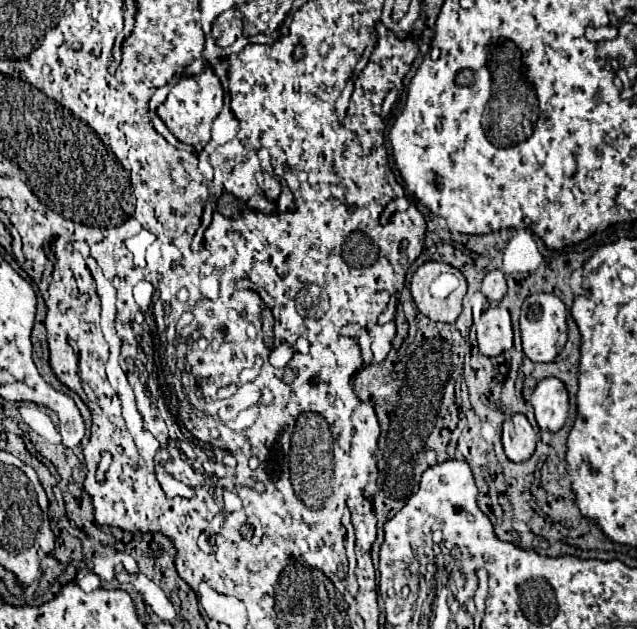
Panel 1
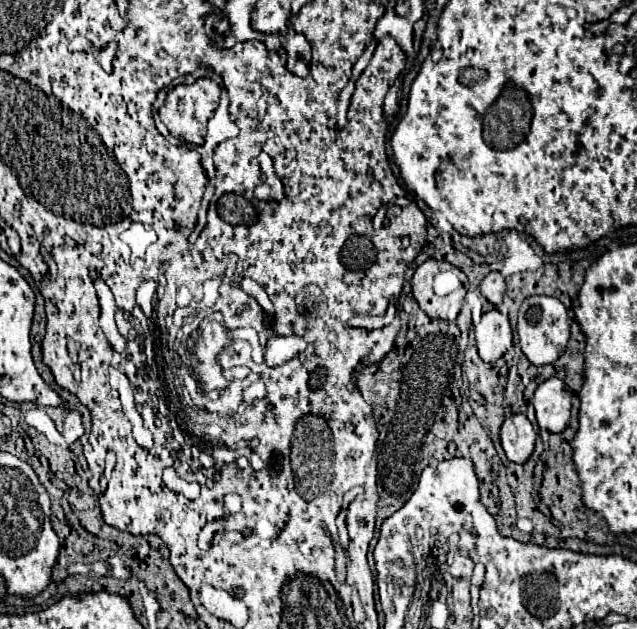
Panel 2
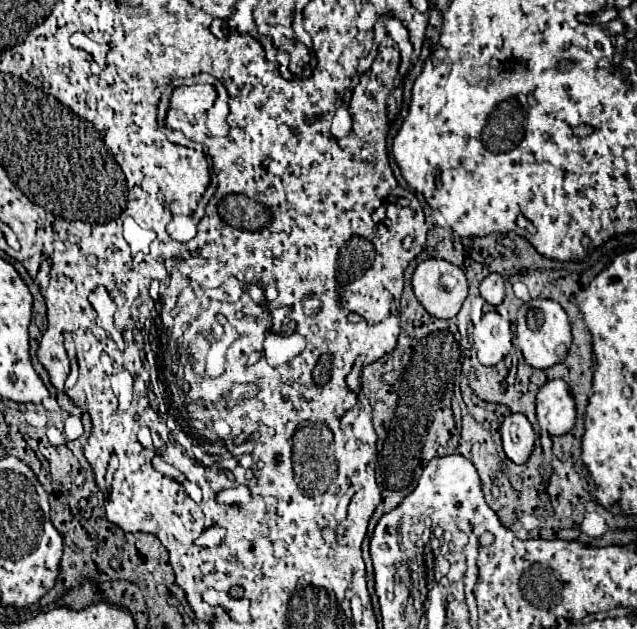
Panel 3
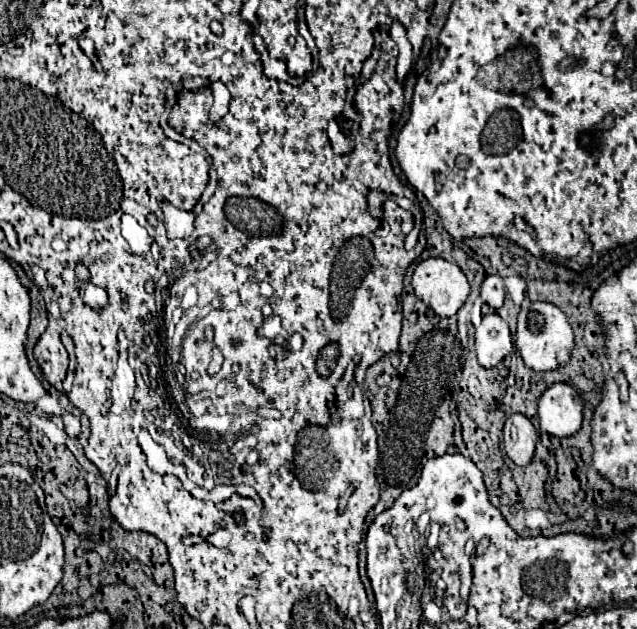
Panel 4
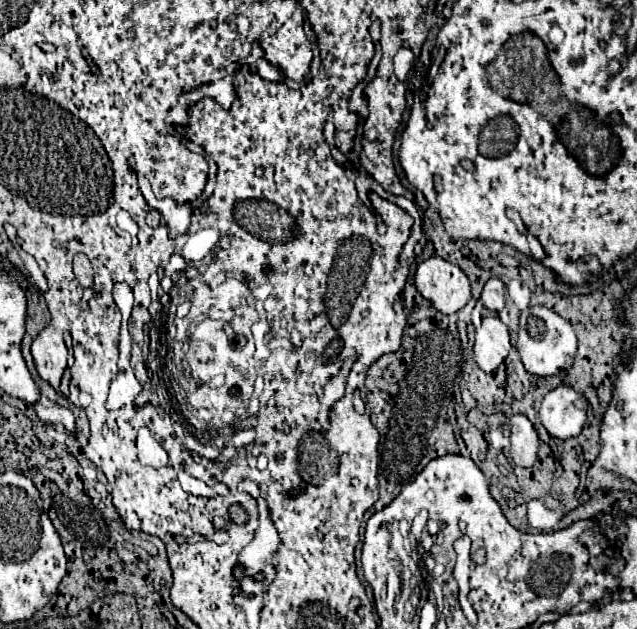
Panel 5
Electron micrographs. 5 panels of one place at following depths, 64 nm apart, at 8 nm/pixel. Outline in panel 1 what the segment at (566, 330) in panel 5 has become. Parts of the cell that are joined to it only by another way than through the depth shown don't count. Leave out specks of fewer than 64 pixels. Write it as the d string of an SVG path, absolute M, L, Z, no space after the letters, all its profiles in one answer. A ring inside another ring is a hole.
M548 292L532 294L524 300L522 312L520 312L520 334L522 334L522 346L524 354L532 362L552 362L556 354L566 344L566 306L560 298Z

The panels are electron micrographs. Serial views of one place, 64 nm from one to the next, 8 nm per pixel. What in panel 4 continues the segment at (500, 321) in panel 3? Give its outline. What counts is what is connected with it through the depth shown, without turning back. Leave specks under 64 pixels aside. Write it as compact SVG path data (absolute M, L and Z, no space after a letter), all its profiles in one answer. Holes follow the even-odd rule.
M486 314L476 328L476 354L484 368L494 368L512 352L512 336L508 324L496 314Z

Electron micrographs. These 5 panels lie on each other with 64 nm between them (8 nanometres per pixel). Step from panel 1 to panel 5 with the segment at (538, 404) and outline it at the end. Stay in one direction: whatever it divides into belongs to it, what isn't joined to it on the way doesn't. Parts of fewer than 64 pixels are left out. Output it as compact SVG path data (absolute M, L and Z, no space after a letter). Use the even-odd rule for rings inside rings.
M558 386L544 396L538 414L550 436L566 440L582 432L586 410L586 398L580 392L570 386Z

